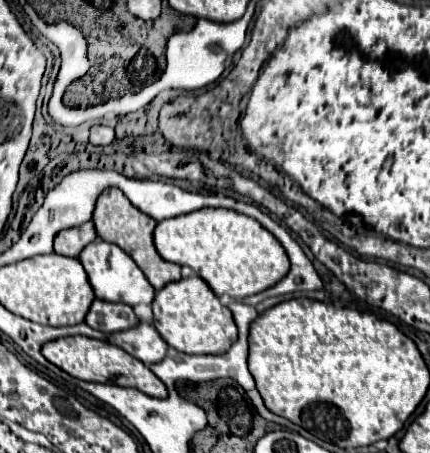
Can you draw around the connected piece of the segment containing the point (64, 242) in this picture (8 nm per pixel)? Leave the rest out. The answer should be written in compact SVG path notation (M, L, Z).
M87 221L79 227L63 229L55 237L55 253L65 257L77 257L83 251L83 247L95 239L97 239L97 233L95 233L93 221Z

